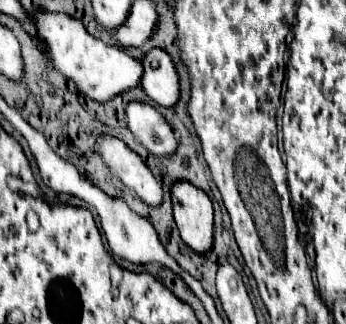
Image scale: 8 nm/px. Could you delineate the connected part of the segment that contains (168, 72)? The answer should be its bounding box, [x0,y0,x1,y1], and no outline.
[140,49,178,107]

